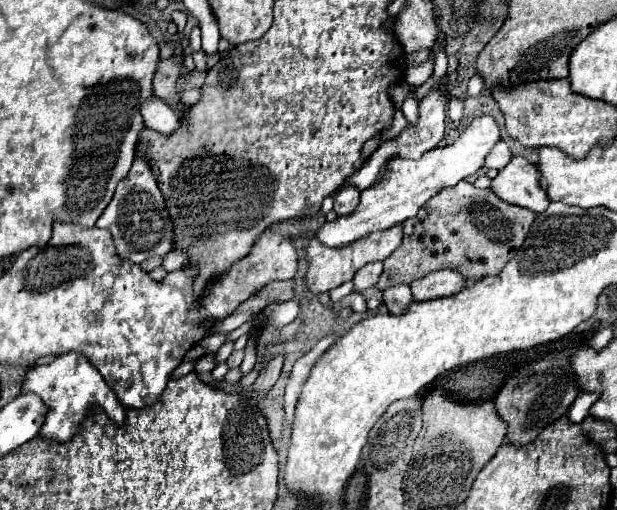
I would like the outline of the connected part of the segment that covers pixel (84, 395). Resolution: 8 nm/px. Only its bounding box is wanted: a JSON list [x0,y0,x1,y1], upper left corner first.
[23,354,125,442]

